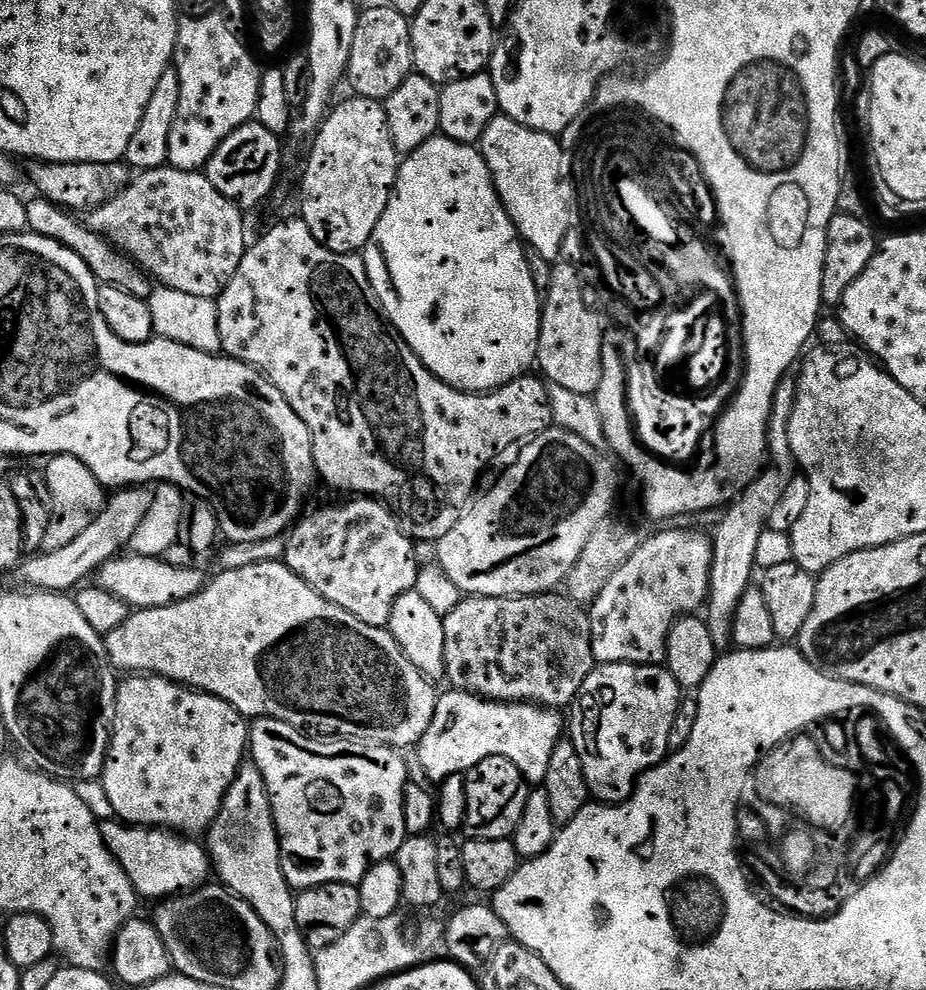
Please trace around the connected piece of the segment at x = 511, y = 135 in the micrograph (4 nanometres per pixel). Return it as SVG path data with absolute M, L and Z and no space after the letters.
M498 114L490 122L490 126L486 126L478 145L492 175L492 185L496 187L496 193L500 195L500 201L504 203L508 217L516 227L516 233L528 248L538 250L542 258L554 255L564 233L564 224L569 224L564 212L562 180L556 180L556 168L560 168L560 156L565 149L556 140L559 139L553 133L527 128L514 122L509 116Z

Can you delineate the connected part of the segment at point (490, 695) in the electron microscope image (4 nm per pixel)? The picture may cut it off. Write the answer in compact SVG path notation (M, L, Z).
M555 591L540 592L536 596L468 596L461 599L460 604L451 614L444 617L444 629L446 630L446 654L444 655L444 676L449 680L453 689L462 692L474 692L486 700L501 700L507 704L538 704L545 708L564 710L576 699L576 695L582 690L582 682L592 669L597 667L592 649L592 627L585 605L577 604L571 596Z

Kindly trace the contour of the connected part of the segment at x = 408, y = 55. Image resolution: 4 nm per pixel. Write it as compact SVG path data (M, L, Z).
M381 6L368 8L356 17L354 46L350 50L350 62L346 73L346 84L349 84L355 95L367 100L388 100L408 76L413 75L412 63L412 25L409 17L398 10Z

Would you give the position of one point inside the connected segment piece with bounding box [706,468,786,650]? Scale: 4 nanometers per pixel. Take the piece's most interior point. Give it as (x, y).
(735, 543)

